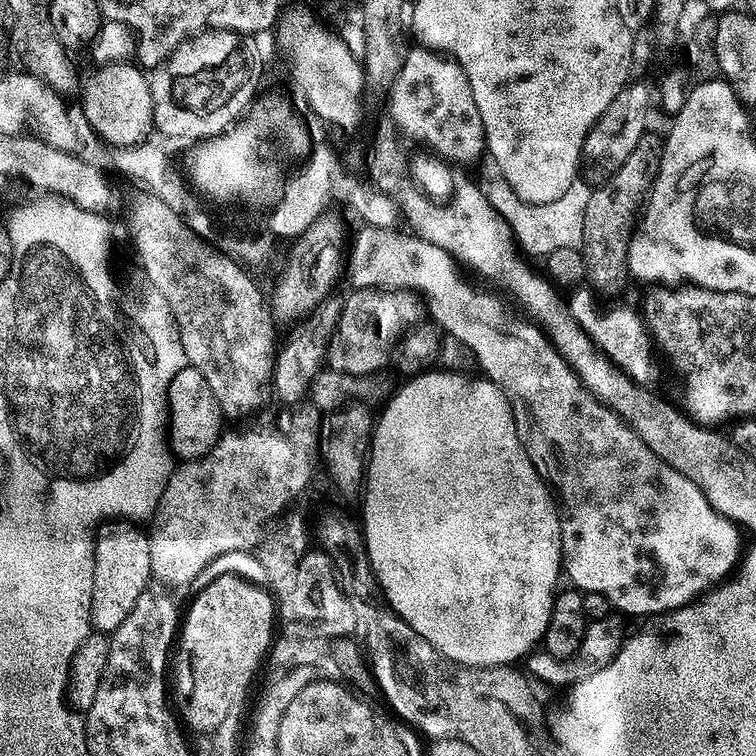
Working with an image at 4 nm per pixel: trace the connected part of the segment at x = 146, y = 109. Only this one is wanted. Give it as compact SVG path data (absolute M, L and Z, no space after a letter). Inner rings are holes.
M135 63L105 64L95 69L92 77L82 84L84 101L82 107L90 126L100 136L105 145L125 148L143 144L153 135L152 95L148 76Z

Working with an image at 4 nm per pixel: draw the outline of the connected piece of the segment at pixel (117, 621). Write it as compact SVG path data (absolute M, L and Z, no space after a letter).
M123 518L101 523L96 538L94 554L94 578L92 579L91 627L97 632L111 634L122 622L126 614L134 610L140 595L152 580L150 566L150 542L148 532L139 532L135 523Z

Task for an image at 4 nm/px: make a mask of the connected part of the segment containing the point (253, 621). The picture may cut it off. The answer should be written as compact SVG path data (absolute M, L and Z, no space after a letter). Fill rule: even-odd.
M216 576L193 598L192 605L188 608L188 617L185 620L183 617L182 627L178 632L178 647L174 652L174 672L176 668L174 704L178 709L179 719L185 725L188 723L196 732L215 733L216 729L222 726L222 722L226 722L226 718L233 715L232 707L243 698L252 675L260 668L260 659L264 660L269 655L274 639L274 625L272 626L274 600L265 589L264 592L258 585L251 584L240 576Z

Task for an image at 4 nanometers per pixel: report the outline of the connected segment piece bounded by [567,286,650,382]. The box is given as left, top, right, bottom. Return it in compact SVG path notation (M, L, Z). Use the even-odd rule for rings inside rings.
M581 286L571 293L567 301L578 324L587 332L604 355L609 357L627 376L637 382L644 382L648 376L648 348L650 338L644 326L643 317L628 308L614 308L603 312L596 305L597 297L588 286Z

